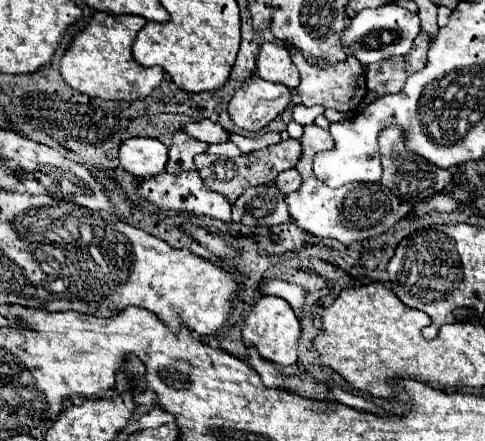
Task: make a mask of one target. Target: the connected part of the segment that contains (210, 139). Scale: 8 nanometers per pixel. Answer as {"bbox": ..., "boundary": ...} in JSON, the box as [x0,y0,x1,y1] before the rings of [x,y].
{"bbox":[183,119,229,143],"boundary":[[[211,119],[189,123],[189,125],[183,127],[183,131],[193,135],[195,139],[205,141],[205,143],[225,143],[225,141],[229,141],[229,133],[219,123],[213,123]]]}

